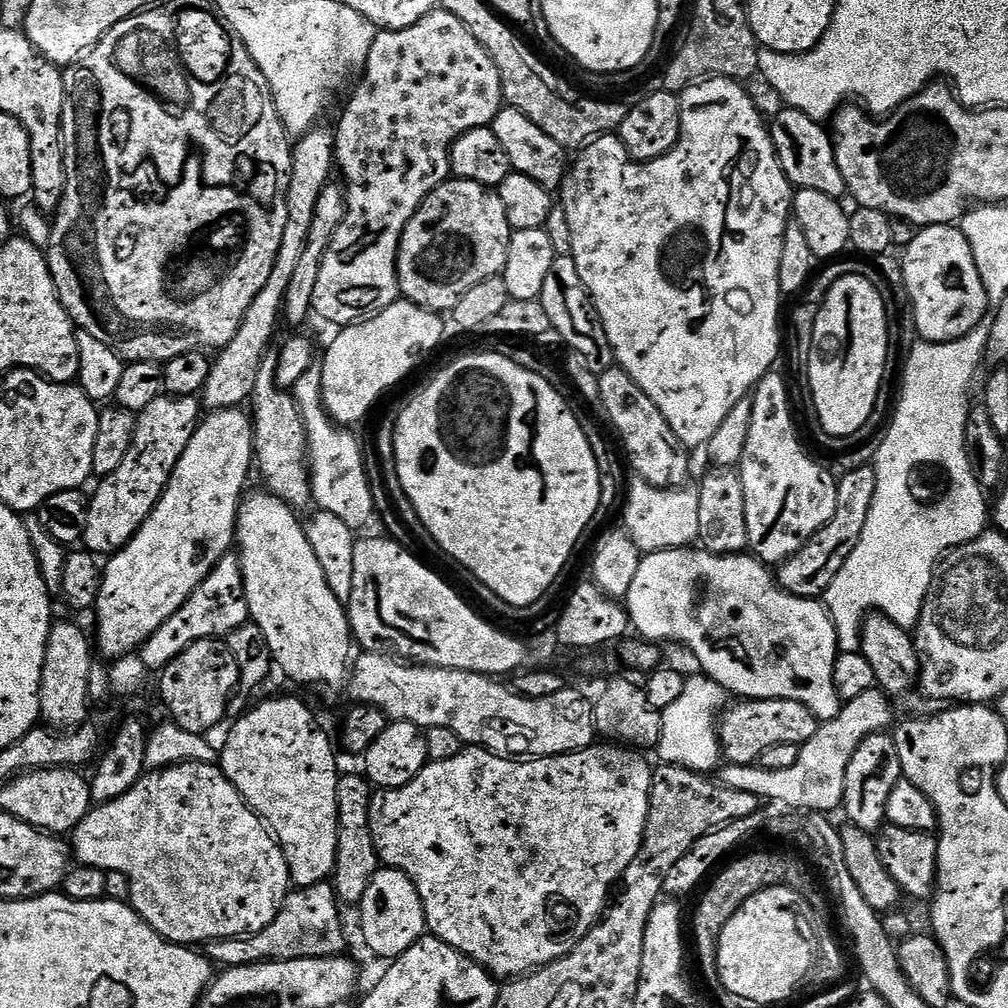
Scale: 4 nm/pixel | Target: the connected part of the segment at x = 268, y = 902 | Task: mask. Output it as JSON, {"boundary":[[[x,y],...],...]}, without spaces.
{"boundary":[[[190,760],[178,764],[170,764],[159,769],[161,772],[145,771],[140,780],[126,794],[114,798],[105,804],[96,804],[83,818],[82,822],[70,833],[70,852],[76,856],[85,868],[100,868],[104,872],[126,874],[130,881],[130,906],[137,912],[159,936],[171,940],[174,944],[185,946],[204,946],[214,940],[228,940],[232,936],[255,936],[278,914],[284,905],[284,899],[290,891],[288,863],[284,852],[276,842],[276,837],[266,827],[263,820],[249,808],[248,803],[240,797],[240,792],[224,777],[224,772],[212,762]]]}

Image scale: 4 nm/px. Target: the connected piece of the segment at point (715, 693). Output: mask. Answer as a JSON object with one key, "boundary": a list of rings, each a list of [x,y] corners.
{"boundary":[[[705,674],[689,675],[682,686],[682,695],[660,713],[662,734],[658,745],[660,760],[677,764],[691,772],[712,774],[721,767],[722,753],[718,735],[718,717],[722,712],[721,686]]]}

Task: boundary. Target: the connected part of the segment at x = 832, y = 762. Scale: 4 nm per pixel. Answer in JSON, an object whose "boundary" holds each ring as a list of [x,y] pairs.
{"boundary":[[[879,687],[866,690],[866,694],[847,701],[833,720],[821,723],[810,742],[800,745],[798,762],[794,762],[794,766],[786,766],[786,770],[766,770],[756,764],[725,763],[718,772],[719,783],[734,790],[746,790],[746,794],[759,796],[764,802],[777,800],[788,810],[832,814],[844,803],[846,770],[850,758],[854,758],[854,750],[858,750],[868,736],[888,732],[893,727],[891,703],[893,701]]]}

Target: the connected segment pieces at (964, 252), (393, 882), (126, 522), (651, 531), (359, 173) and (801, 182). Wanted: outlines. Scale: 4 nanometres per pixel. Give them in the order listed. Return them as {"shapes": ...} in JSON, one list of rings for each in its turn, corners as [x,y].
{"shapes":[[[[935,224],[920,228],[914,242],[903,249],[902,256],[904,284],[912,299],[912,316],[916,319],[921,341],[929,344],[950,342],[970,334],[970,330],[985,323],[990,312],[990,301],[984,276],[974,262],[970,242],[959,227]]],[[[384,866],[374,874],[374,878],[366,886],[366,894],[360,900],[358,911],[364,940],[376,956],[400,956],[425,935],[422,898],[409,876],[397,868]]],[[[162,394],[136,416],[136,429],[126,458],[114,474],[103,477],[88,502],[83,547],[93,554],[115,554],[131,540],[146,518],[156,509],[160,495],[170,482],[178,458],[186,450],[202,419],[202,404],[196,396]]],[[[639,478],[632,480],[624,510],[623,527],[641,553],[689,547],[696,540],[698,532],[699,489],[694,486],[658,488]]],[[[439,6],[430,14],[426,14],[426,18],[414,22],[414,26],[406,26],[402,30],[394,30],[393,32],[377,31],[359,80],[360,85],[357,86],[352,101],[345,106],[344,113],[340,116],[340,125],[335,125],[334,128],[336,134],[335,167],[338,169],[339,175],[340,172],[344,175],[344,180],[342,179],[344,217],[330,238],[330,246],[326,246],[326,254],[322,258],[322,266],[318,270],[318,282],[314,285],[314,298],[312,299],[312,312],[315,315],[320,315],[322,319],[336,324],[335,326],[355,324],[369,316],[376,315],[386,306],[390,306],[396,300],[401,299],[402,293],[400,291],[400,279],[396,273],[396,259],[400,253],[400,239],[410,222],[410,218],[414,218],[414,214],[419,210],[422,201],[436,187],[449,179],[452,170],[452,144],[454,141],[470,130],[489,127],[500,109],[505,107],[502,78],[498,74],[498,66],[494,62],[494,58],[490,58],[490,54],[484,49],[482,42],[478,42],[478,38],[474,38],[474,34],[470,34],[470,30],[466,30],[466,26],[462,26],[462,22],[458,22],[458,18],[454,18],[454,14],[450,14]]],[[[784,106],[779,114],[771,117],[770,131],[782,170],[793,186],[797,189],[818,190],[818,194],[826,194],[835,200],[840,200],[847,193],[842,170],[838,170],[836,147],[832,144],[829,129],[821,121],[810,119],[797,108]]]]}

